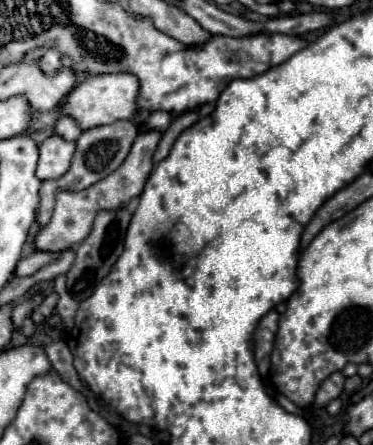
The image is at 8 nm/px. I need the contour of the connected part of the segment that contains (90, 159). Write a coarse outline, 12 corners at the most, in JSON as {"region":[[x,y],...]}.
{"region":[[115,121],[83,131],[71,167],[43,181],[37,223],[51,219],[55,191],[83,191],[113,173],[137,137]]}

